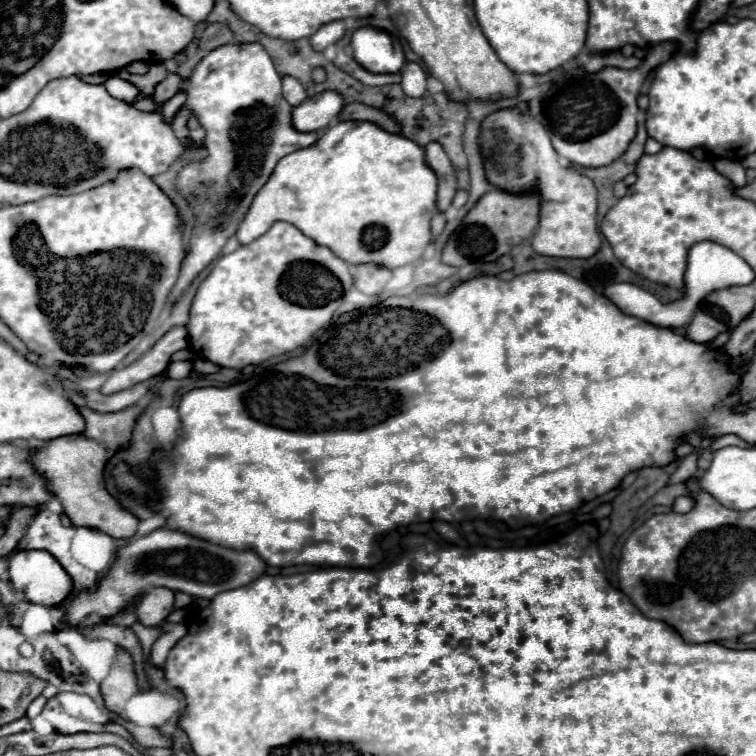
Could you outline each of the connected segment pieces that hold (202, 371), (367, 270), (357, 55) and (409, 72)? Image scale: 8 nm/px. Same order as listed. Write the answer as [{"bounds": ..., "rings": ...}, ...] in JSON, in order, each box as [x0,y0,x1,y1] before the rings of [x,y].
[{"bounds":[192,359,220,375],"rings":[[[196,359],[194,361],[194,369],[192,375],[208,375],[208,373],[216,373],[220,367],[216,367],[214,363],[208,363],[206,359]]]},{"bounds":[354,263,392,295],"rings":[[[374,263],[354,267],[354,285],[364,295],[380,295],[390,281],[392,273],[384,267],[376,267]]]},{"bounds":[352,27,404,73],"rings":[[[360,27],[352,35],[354,59],[372,73],[398,73],[404,65],[402,43],[386,31]]]},{"bounds":[402,63,426,97],"rings":[[[408,63],[402,69],[402,89],[408,97],[422,97],[426,93],[426,73],[418,63]]]}]

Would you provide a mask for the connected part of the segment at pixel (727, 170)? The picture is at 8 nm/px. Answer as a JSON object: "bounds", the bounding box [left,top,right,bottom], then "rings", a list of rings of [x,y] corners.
{"bounds":[714,159,748,187],"rings":[[[716,159],[714,161],[714,167],[724,175],[728,177],[734,187],[746,187],[748,181],[746,181],[746,169],[742,167],[740,161],[732,161],[732,159]]]}

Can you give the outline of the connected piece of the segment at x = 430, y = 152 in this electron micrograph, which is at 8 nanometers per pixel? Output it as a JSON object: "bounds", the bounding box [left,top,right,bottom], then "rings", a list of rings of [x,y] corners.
{"bounds":[426,143,456,211],"rings":[[[428,143],[426,145],[426,165],[436,173],[438,177],[438,211],[446,211],[452,205],[454,193],[456,193],[456,171],[440,147],[440,143]]]}

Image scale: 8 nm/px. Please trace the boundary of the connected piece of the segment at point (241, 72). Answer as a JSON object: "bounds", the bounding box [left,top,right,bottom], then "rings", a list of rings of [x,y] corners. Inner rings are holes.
{"bounds":[168,43,320,301],"rings":[[[228,43],[224,47],[212,49],[198,63],[198,67],[188,77],[182,91],[188,93],[188,101],[174,117],[176,135],[186,137],[186,133],[188,133],[186,131],[186,119],[188,119],[188,113],[194,111],[198,115],[198,121],[206,129],[206,139],[204,141],[232,141],[232,147],[230,147],[232,153],[228,153],[228,151],[208,151],[208,157],[204,161],[184,167],[178,175],[180,191],[196,191],[198,201],[196,201],[196,225],[194,225],[194,233],[192,233],[192,239],[190,239],[190,251],[188,251],[184,263],[182,263],[180,277],[178,277],[174,289],[168,297],[170,301],[176,301],[178,295],[196,279],[196,275],[218,257],[218,251],[236,233],[244,213],[248,211],[248,205],[252,203],[256,191],[260,191],[260,187],[268,181],[268,177],[272,175],[276,163],[282,157],[294,153],[298,149],[314,145],[320,137],[318,133],[300,133],[290,125],[288,119],[282,119],[282,113],[290,113],[292,105],[282,97],[280,75],[274,69],[274,63],[272,63],[270,55],[266,53],[266,49],[260,43]]]}

